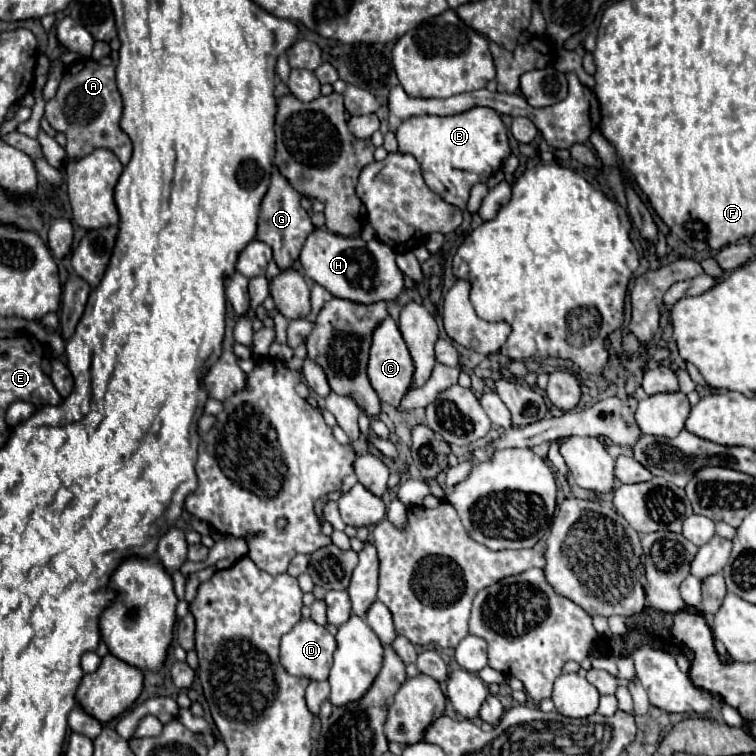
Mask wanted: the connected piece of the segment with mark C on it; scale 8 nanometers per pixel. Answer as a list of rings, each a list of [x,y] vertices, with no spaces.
[[[387,316],[383,320],[383,324],[373,332],[373,344],[371,344],[371,356],[369,356],[367,372],[369,372],[371,386],[375,388],[379,398],[385,404],[397,406],[401,402],[401,398],[405,396],[409,384],[411,384],[413,360],[411,360],[411,354],[407,350],[405,340],[403,340],[403,336],[401,336],[401,332],[399,332],[399,328],[397,328],[397,324],[393,322],[391,316]]]

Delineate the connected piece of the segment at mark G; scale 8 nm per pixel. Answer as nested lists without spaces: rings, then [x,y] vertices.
[[[273,170],[269,192],[263,198],[261,212],[259,212],[259,228],[257,228],[257,240],[269,244],[273,248],[273,260],[277,262],[279,270],[291,268],[293,262],[299,258],[299,252],[307,240],[307,236],[315,230],[309,214],[299,204],[301,194],[295,192],[289,182],[279,174],[279,170]]]

